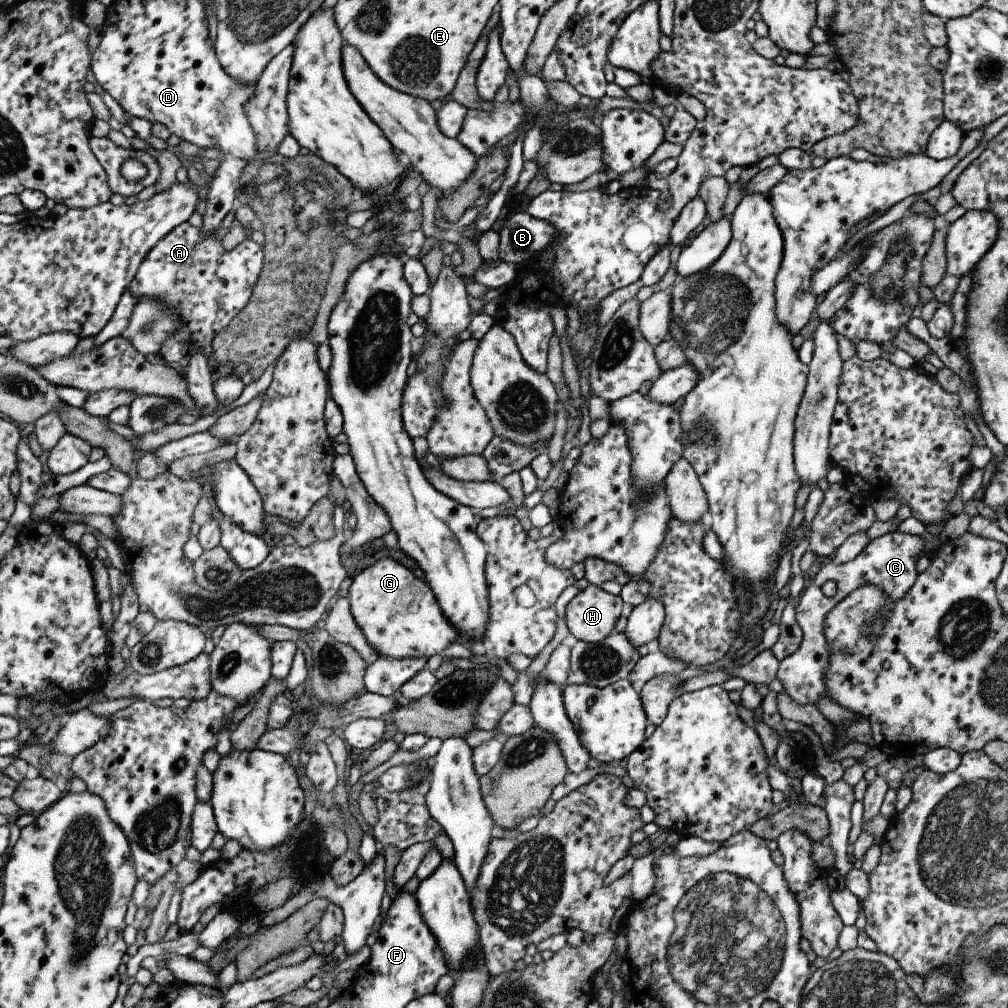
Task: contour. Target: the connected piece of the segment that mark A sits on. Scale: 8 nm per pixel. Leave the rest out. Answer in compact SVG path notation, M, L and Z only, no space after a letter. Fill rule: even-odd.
M188 221L179 224L148 251L138 267L136 276L129 284L128 289L132 291L134 298L156 297L165 305L176 307L181 314L183 325L158 349L158 353L164 357L168 365L188 355L192 347L200 347L202 350L212 344L215 336L227 328L252 296L263 267L264 245L250 237L236 245L231 252L226 252L222 247L222 234L223 232L203 235L198 227L191 226Z

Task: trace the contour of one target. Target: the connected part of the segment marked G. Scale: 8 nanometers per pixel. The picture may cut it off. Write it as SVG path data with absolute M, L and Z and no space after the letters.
M383 558L359 572L349 586L347 597L356 624L380 657L400 660L420 657L429 659L434 654L440 654L450 643L460 642L460 634L442 614L432 589L422 579L416 578L410 569L394 559Z

